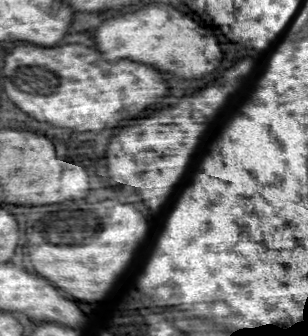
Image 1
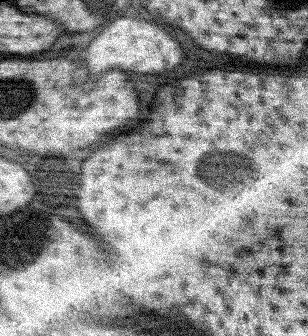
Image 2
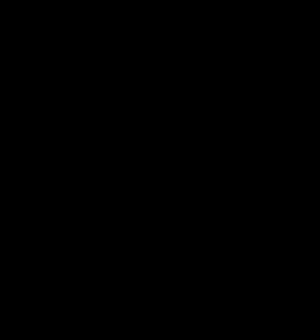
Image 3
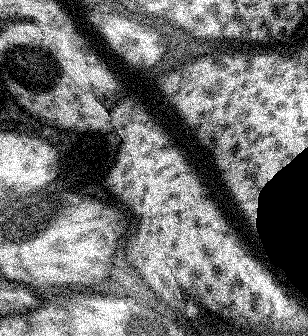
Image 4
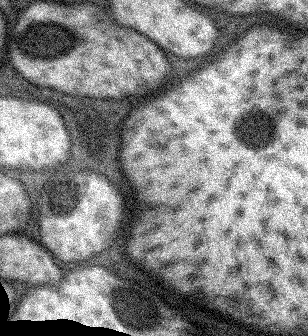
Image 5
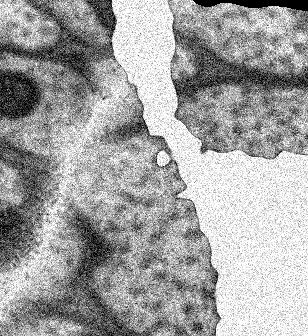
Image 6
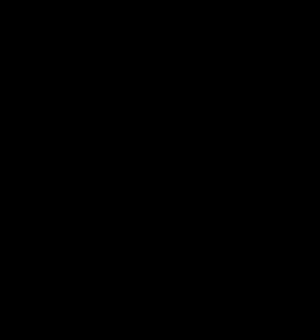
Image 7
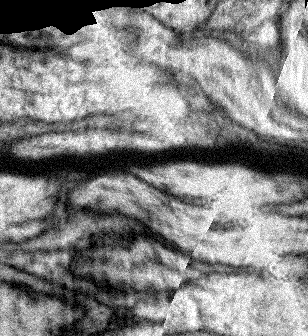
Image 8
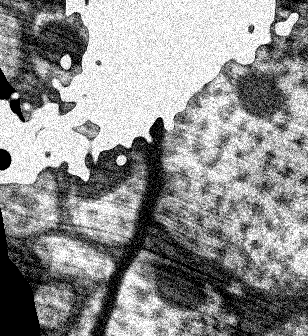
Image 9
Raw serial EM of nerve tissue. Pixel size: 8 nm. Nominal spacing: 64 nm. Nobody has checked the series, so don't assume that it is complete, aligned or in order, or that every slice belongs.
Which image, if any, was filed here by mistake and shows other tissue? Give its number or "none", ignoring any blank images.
8

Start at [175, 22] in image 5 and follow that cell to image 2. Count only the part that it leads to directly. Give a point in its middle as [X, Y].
[136, 44]

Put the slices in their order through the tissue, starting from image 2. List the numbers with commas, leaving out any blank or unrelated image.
2, 4, 6, 9, 1, 5

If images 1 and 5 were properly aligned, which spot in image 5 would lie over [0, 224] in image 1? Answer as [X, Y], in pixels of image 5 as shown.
[12, 192]

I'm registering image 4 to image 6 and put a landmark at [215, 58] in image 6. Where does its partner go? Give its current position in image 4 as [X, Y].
[184, 35]

